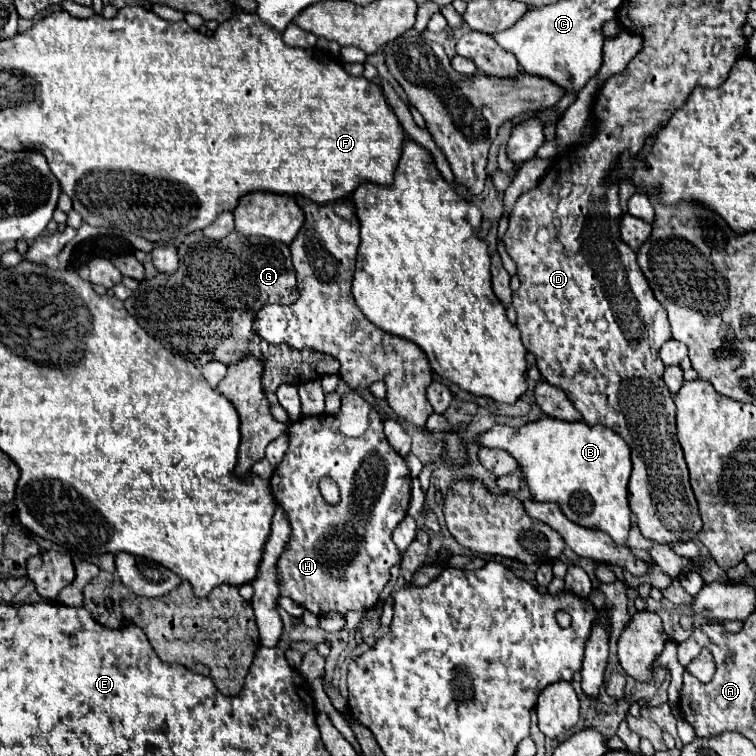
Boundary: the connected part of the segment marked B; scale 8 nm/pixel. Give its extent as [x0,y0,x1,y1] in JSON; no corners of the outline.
[476,418,632,544]

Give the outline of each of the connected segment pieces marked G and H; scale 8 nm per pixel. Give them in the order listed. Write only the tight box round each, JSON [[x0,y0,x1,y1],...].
[[124,232,340,392],[270,406,412,616]]

